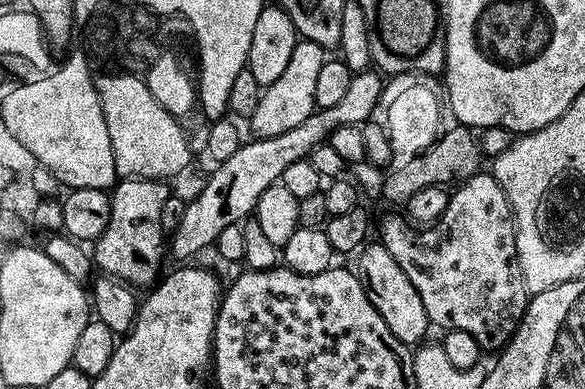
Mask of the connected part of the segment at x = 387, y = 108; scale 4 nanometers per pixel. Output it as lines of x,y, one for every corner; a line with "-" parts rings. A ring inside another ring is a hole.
405,73
390,77
382,87
378,105
385,116
385,128
393,152
388,164
390,170
404,167
411,158
428,149
440,137
441,108
434,90
426,80
420,73

